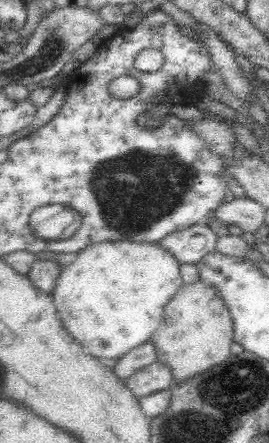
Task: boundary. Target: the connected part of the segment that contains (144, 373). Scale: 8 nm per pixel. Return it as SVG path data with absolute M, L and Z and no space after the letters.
M156 361L139 369L124 379L124 382L138 399L155 391L169 388L173 382L172 370L170 370L170 365Z

